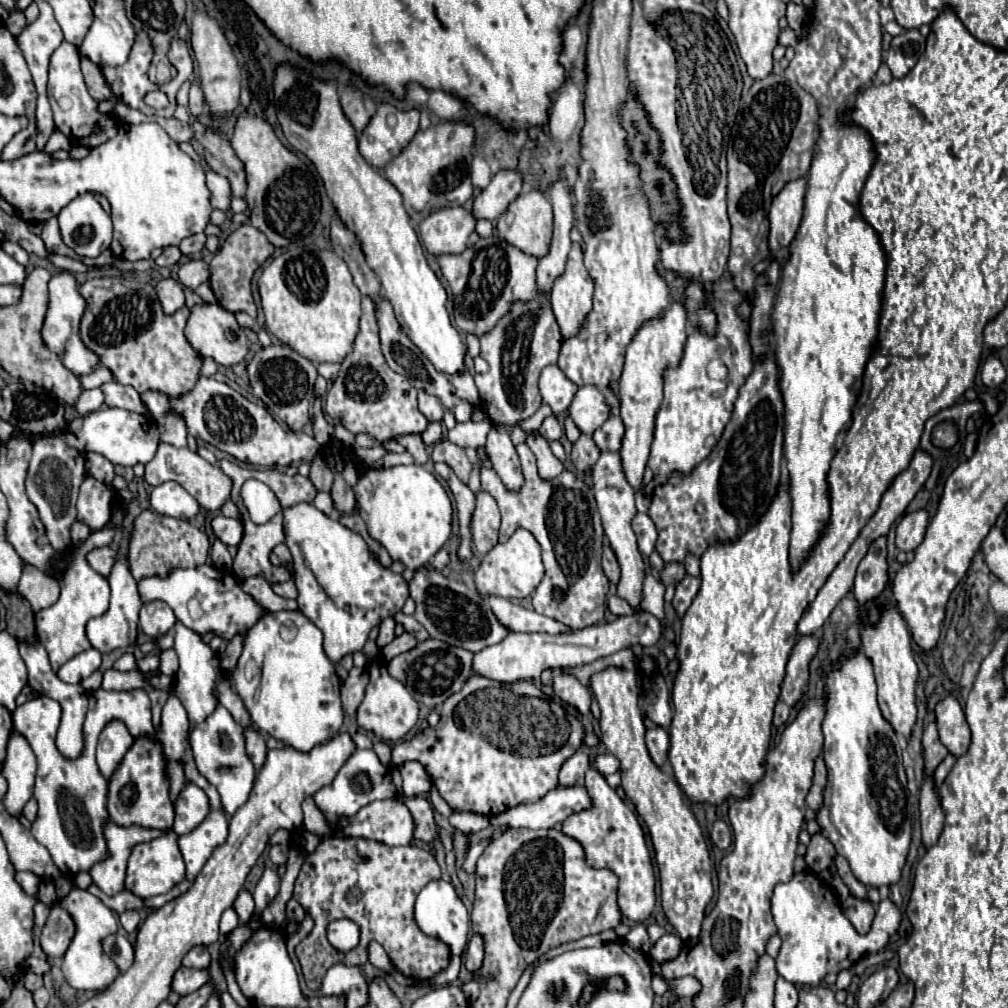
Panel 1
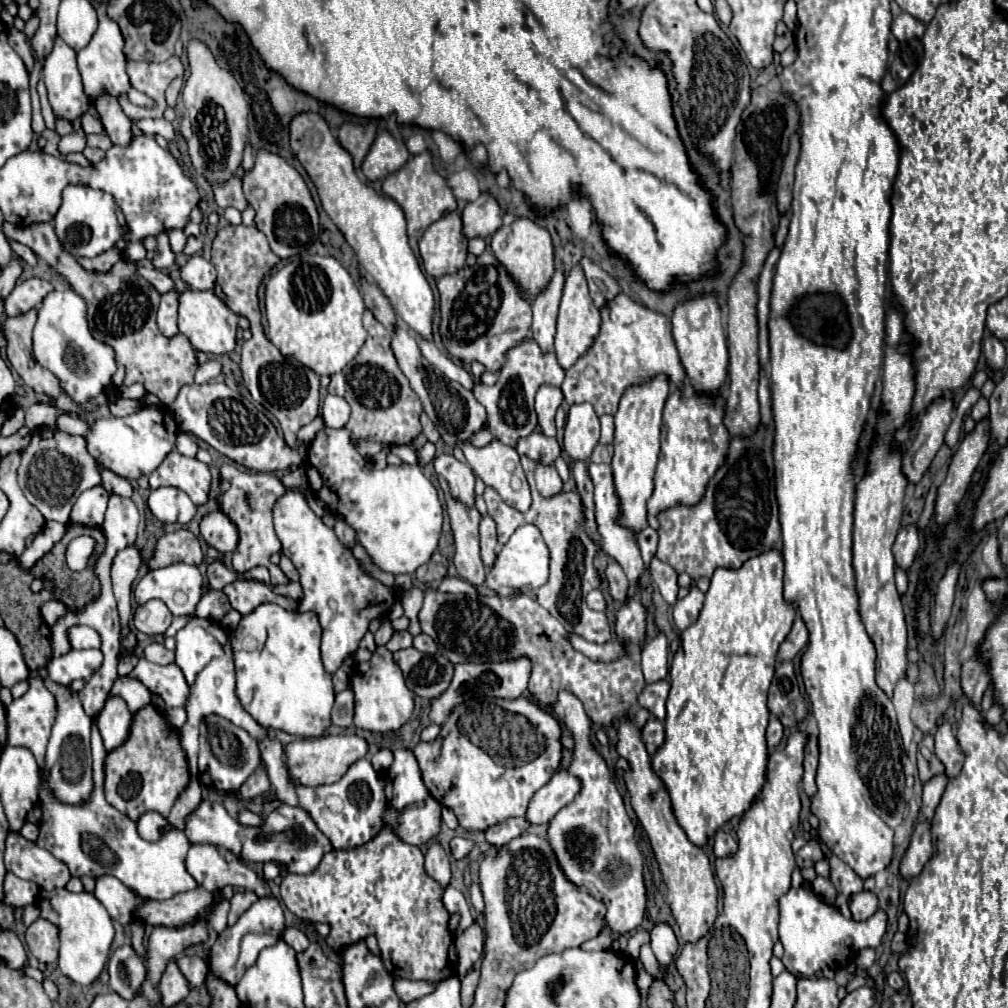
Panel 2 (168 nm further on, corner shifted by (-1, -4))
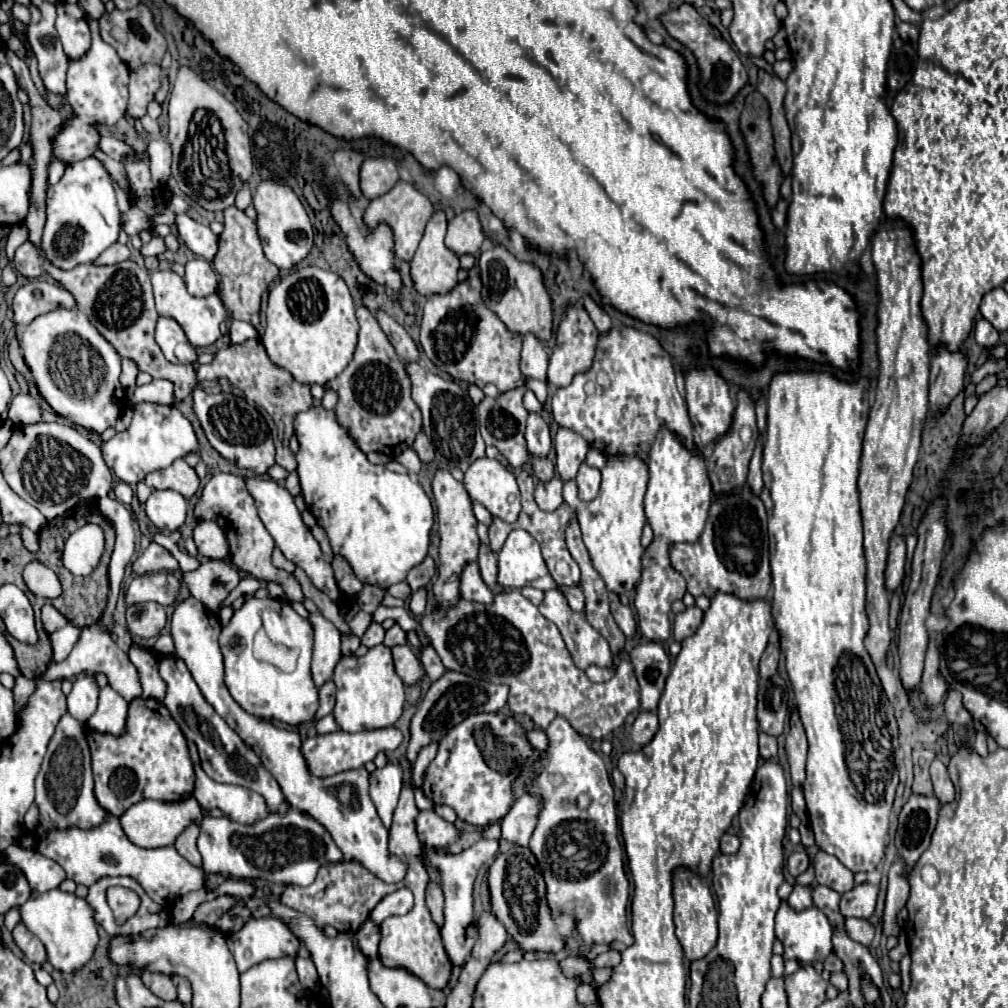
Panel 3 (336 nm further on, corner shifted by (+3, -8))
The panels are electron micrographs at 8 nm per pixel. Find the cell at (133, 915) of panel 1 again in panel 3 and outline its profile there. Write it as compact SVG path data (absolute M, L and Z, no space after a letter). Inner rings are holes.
M142 971L142 983L160 999L174 1001L176 999L176 985L172 983L172 977L154 973L154 971Z

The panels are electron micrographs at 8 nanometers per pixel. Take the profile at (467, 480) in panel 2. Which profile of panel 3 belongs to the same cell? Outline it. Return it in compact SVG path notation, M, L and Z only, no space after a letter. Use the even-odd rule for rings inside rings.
M438 469L432 481L432 489L434 489L434 503L438 509L438 533L440 533L440 565L438 565L438 579L432 585L432 593L438 607L448 609L460 601L462 569L478 559L478 549L480 549L480 539L476 533L478 521L472 511L472 499L468 497L464 485L450 475L450 471Z

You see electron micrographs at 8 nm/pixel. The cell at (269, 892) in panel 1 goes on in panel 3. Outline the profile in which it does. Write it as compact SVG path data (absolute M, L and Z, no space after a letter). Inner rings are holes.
M274 917L250 919L244 927L228 937L228 949L236 959L238 971L244 973L252 965L278 959L278 957L296 957L300 941Z

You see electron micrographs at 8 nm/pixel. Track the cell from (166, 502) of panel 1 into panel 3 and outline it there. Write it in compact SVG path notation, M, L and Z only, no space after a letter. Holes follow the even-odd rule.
M172 489L154 491L146 501L146 515L160 531L176 531L186 519L186 499Z

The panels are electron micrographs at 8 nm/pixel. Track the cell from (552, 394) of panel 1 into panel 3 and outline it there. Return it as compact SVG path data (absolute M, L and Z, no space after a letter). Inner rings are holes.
M530 413L528 415L524 439L526 439L526 447L528 447L530 455L534 455L534 457L546 457L550 453L552 439L550 439L548 423L538 413Z

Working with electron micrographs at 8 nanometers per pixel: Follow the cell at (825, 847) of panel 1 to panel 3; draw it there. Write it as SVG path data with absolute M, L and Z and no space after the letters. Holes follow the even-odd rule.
M804 851L792 853L792 855L788 857L788 863L786 863L786 867L788 867L788 873L790 873L792 877L798 877L800 873L804 873L808 865L810 865L810 861L808 861L808 855L806 855Z

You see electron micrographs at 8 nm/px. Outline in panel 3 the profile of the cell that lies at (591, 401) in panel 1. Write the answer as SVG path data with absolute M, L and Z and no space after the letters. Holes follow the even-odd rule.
M560 427L554 439L556 449L556 471L562 481L570 481L576 477L580 463L588 453L588 443L574 431Z

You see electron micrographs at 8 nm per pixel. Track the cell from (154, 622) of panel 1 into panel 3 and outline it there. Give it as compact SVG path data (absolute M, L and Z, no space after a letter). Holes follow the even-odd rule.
M136 603L126 609L128 631L138 637L156 637L166 625L166 611L160 603Z

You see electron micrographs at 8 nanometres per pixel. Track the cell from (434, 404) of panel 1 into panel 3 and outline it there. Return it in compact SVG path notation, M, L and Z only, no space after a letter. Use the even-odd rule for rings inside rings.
M422 431L416 435L416 441L414 441L412 449L416 451L416 455L420 457L422 463L432 463L434 461L434 447L432 447L432 443L428 441L428 437Z

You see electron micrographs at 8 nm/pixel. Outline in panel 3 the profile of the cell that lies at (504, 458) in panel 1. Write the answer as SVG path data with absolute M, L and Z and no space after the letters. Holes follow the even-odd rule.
M482 457L476 459L464 473L464 487L468 495L484 505L494 517L514 523L520 515L520 491L514 473L506 471L498 461Z

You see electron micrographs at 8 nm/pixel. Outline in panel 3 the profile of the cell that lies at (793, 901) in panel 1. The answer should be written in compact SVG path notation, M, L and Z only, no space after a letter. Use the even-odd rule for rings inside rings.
M782 903L776 913L776 937L784 943L784 959L798 959L800 963L824 961L832 953L832 925L826 915L808 907L804 911L794 911L788 903Z

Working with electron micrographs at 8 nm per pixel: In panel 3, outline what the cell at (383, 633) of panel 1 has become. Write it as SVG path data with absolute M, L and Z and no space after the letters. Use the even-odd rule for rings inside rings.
M372 621L370 623L370 627L366 629L366 633L362 635L362 645L366 645L366 647L374 647L374 645L380 645L382 641L384 641L384 629L382 629L382 625L380 623L376 623L376 621Z

